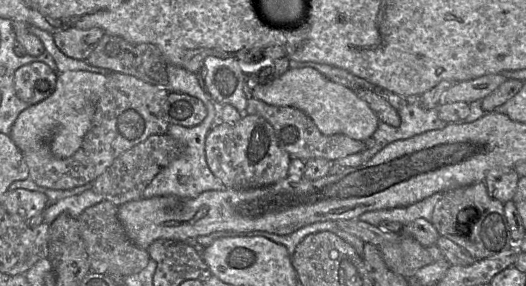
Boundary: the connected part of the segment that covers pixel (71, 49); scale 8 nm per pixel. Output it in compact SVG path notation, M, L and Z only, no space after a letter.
M69 27L55 32L53 38L57 47L65 55L86 60L104 34L104 31L98 27L89 29Z

